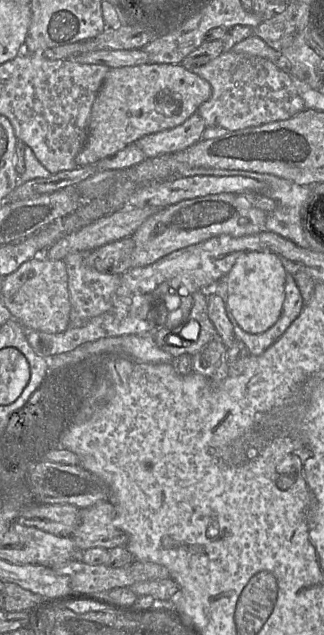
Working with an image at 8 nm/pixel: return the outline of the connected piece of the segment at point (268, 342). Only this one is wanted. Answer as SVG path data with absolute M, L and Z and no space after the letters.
M252 251L239 256L226 276L202 288L206 297L216 294L225 303L235 338L247 347L250 356L259 356L275 343L299 316L304 307L293 275L270 252Z

